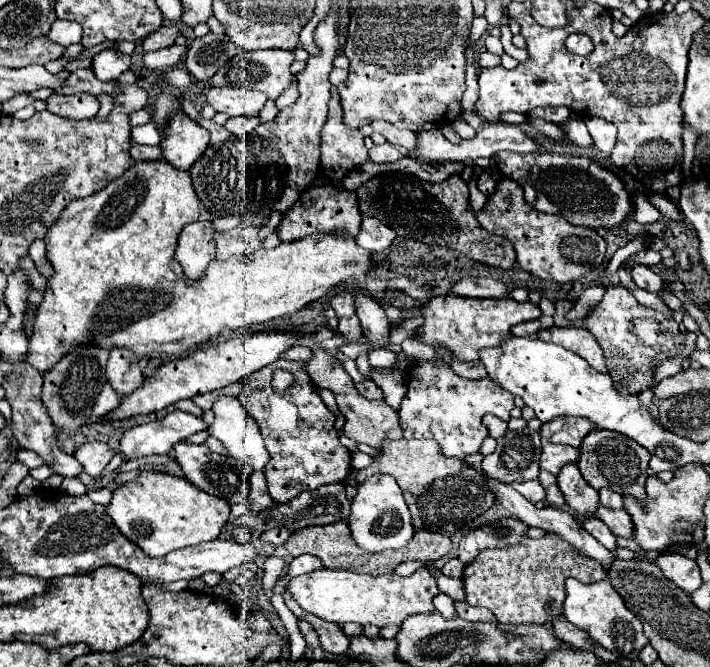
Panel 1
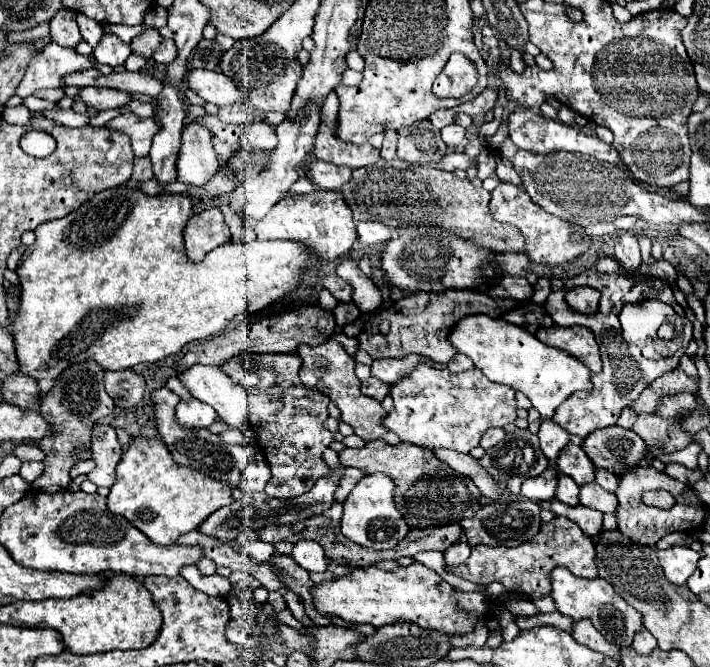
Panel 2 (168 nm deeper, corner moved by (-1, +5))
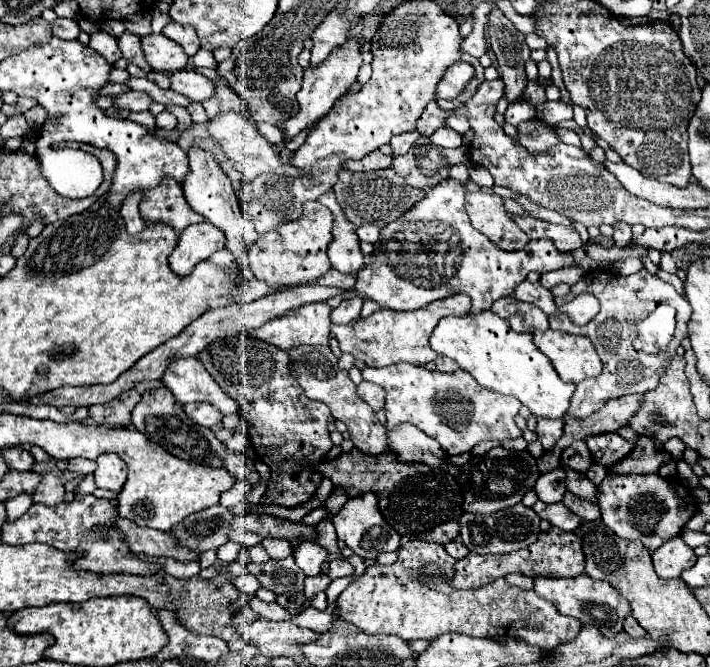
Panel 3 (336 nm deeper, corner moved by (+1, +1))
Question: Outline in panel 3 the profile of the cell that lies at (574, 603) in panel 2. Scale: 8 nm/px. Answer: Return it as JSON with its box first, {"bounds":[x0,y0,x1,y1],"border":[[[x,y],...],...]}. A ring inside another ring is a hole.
{"bounds":[533,574,631,638],"border":[[[581,574],[577,578],[535,578],[533,582],[533,590],[541,598],[549,600],[561,614],[573,616],[583,624],[595,624],[605,636],[611,638],[623,630],[623,618],[631,614],[629,604],[615,588],[611,588],[605,580],[593,580],[587,574]]]}

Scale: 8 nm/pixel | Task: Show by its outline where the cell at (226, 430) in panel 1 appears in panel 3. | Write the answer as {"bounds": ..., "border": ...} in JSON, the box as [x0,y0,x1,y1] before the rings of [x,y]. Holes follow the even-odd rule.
{"bounds":[161,358,239,414],"border":[[[173,358],[161,378],[181,404],[209,402],[221,410],[221,414],[233,414],[239,410],[233,398],[229,398],[211,374],[205,370],[199,358]]]}

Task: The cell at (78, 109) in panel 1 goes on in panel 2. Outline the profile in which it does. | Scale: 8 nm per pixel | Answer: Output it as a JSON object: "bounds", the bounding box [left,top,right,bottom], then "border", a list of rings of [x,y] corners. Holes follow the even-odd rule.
{"bounds":[79,88,131,110],"border":[[[81,88],[79,98],[95,110],[109,110],[109,108],[119,108],[125,106],[131,98],[127,92],[121,90],[111,90],[111,88]]]}

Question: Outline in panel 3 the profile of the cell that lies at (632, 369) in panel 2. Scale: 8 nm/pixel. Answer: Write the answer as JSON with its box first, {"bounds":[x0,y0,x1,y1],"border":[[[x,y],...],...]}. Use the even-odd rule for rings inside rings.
{"bounds":[549,270,692,418],"border":[[[591,270],[581,278],[581,282],[571,286],[571,294],[581,294],[581,292],[591,292],[601,304],[599,314],[589,324],[577,326],[569,320],[567,314],[549,316],[551,328],[561,330],[561,332],[571,332],[571,334],[583,334],[583,336],[591,338],[591,342],[603,362],[603,372],[597,378],[587,378],[587,380],[579,382],[575,388],[575,394],[573,394],[571,406],[569,406],[569,414],[573,414],[577,418],[585,418],[585,416],[593,414],[611,398],[619,398],[623,394],[645,394],[645,392],[653,390],[659,384],[659,378],[663,376],[671,356],[675,354],[673,348],[679,346],[679,342],[687,336],[687,322],[692,313],[692,308],[684,296],[681,296],[671,284],[659,280],[655,274],[649,274],[647,270],[639,270],[637,274],[631,274],[631,276],[619,276],[619,274],[603,272],[603,270]],[[657,304],[669,304],[677,310],[677,314],[675,314],[677,330],[663,354],[645,354],[643,344],[641,344],[641,334],[637,334],[637,324],[641,320],[645,320],[647,314],[651,314]]]}

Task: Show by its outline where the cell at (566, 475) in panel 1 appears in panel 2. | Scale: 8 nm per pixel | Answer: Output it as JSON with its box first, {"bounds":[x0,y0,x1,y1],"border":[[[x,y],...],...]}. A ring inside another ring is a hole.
{"bounds":[557,442,595,486],"border":[[[573,442],[569,446],[565,446],[565,450],[561,450],[561,454],[557,458],[557,470],[561,474],[571,476],[577,482],[577,486],[595,482],[595,468],[593,468],[591,460],[583,452],[583,448]]]}

